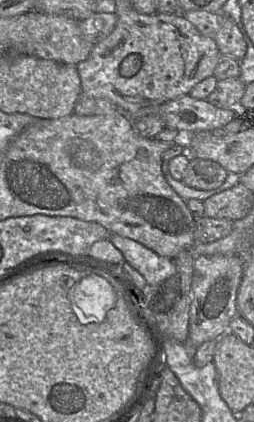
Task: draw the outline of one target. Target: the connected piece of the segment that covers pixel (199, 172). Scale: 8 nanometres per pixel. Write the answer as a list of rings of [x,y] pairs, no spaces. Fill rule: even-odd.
[[[190,158],[181,180],[186,186],[198,190],[213,190],[220,187],[228,172],[217,162],[209,159]]]

